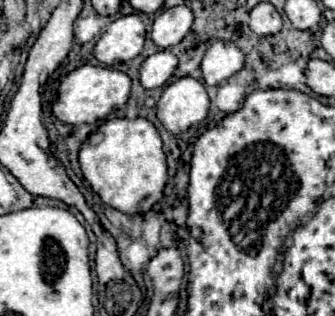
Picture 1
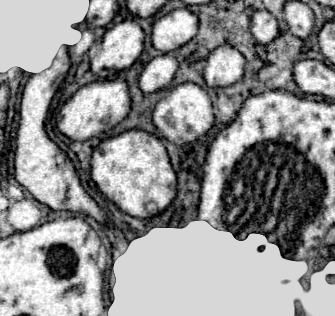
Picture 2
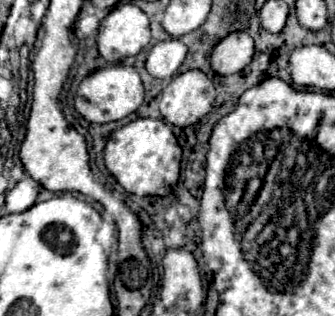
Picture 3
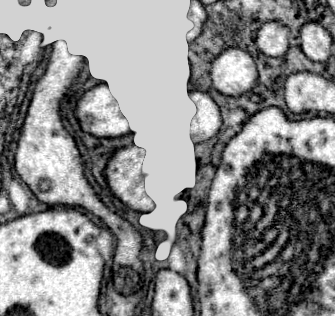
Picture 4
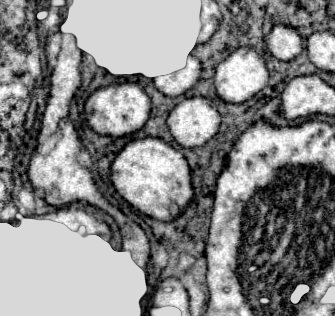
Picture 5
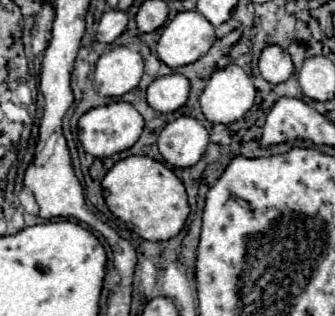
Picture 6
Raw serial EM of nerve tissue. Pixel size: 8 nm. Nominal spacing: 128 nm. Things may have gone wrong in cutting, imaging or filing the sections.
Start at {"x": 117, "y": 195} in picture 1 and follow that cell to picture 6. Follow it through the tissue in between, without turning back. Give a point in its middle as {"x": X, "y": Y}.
{"x": 147, "y": 196}

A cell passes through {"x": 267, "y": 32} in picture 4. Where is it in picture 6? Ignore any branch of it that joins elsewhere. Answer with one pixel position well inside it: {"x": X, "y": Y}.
{"x": 275, "y": 64}

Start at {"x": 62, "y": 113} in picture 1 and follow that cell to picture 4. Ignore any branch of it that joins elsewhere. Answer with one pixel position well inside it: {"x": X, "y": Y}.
{"x": 112, "y": 111}

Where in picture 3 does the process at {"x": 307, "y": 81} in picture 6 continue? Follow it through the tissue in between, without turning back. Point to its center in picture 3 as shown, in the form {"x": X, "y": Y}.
{"x": 312, "y": 11}

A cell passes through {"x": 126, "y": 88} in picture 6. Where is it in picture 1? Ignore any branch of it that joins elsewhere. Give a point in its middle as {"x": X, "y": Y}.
{"x": 125, "y": 41}

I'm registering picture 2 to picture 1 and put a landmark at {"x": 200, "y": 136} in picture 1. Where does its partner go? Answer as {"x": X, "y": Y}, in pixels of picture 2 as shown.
{"x": 203, "y": 142}

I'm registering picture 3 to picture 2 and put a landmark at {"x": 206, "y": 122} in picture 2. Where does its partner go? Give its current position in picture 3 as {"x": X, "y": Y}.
{"x": 204, "y": 102}

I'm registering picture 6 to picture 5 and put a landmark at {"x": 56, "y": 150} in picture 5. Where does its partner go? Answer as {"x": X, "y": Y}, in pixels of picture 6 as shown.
{"x": 41, "y": 166}

